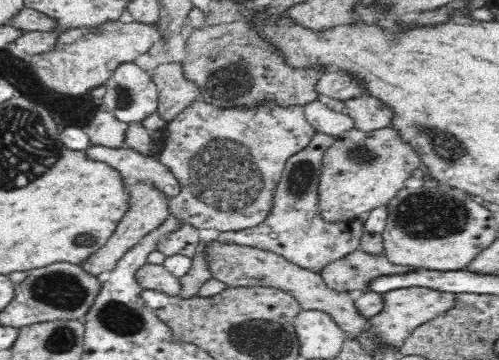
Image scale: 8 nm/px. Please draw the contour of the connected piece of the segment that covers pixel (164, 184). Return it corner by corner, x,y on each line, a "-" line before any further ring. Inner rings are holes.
92,145
85,152
88,157
108,163
119,171
126,185
136,181
151,181
170,198
176,197
181,191
180,183
170,168
152,154
140,153
125,146
114,149
101,145

